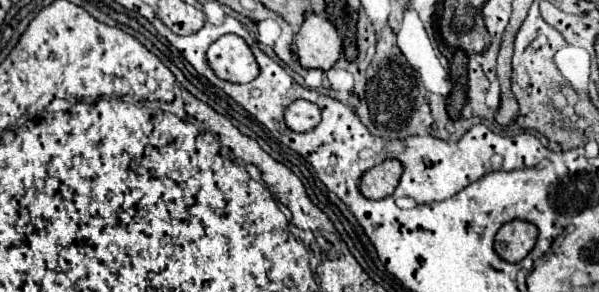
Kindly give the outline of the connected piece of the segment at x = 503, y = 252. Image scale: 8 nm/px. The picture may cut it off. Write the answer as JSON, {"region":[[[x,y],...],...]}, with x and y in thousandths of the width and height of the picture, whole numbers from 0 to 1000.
{"region":[[[855,753],[831,788],[825,815],[825,856],[845,897],[868,897],[891,849],[895,808],[898,781],[891,767],[875,753]]]}

